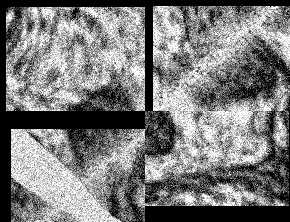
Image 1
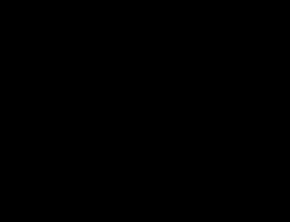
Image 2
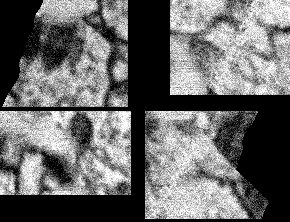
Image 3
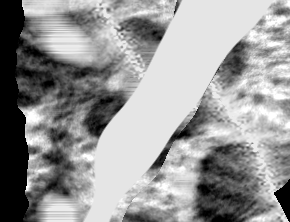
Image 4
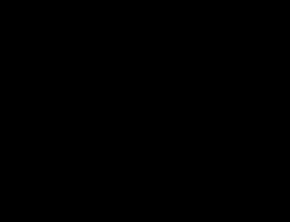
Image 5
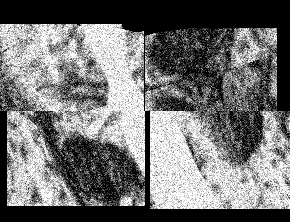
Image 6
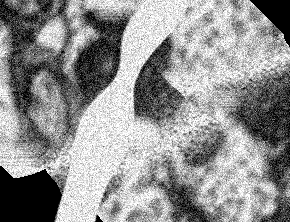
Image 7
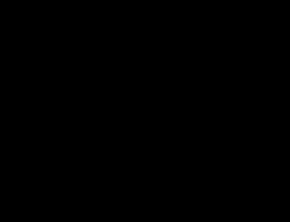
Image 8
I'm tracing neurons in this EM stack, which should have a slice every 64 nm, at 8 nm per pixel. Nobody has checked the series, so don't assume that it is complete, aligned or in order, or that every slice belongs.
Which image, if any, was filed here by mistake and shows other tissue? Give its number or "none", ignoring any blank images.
3

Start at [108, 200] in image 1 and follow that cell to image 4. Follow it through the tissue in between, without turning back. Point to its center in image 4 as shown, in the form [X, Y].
[98, 44]

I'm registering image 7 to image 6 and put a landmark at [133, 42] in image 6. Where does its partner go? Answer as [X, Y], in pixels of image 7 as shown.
[136, 215]

